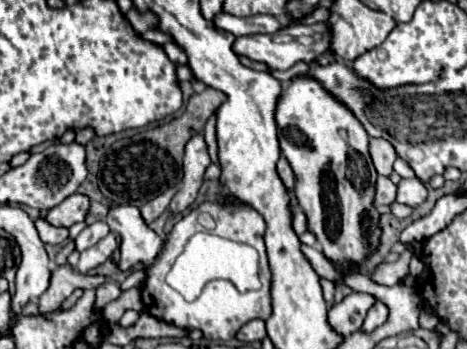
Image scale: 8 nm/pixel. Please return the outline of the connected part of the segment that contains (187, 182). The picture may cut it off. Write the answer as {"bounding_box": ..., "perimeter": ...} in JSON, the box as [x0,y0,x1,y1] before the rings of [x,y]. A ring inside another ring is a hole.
{"bounding_box":[170,132,212,212],"perimeter":[[[198,132],[188,140],[188,144],[184,148],[184,178],[182,178],[180,190],[176,192],[176,196],[170,202],[172,212],[184,212],[194,204],[196,194],[204,182],[204,172],[210,164],[212,164],[212,160],[208,154],[204,134]]]}

